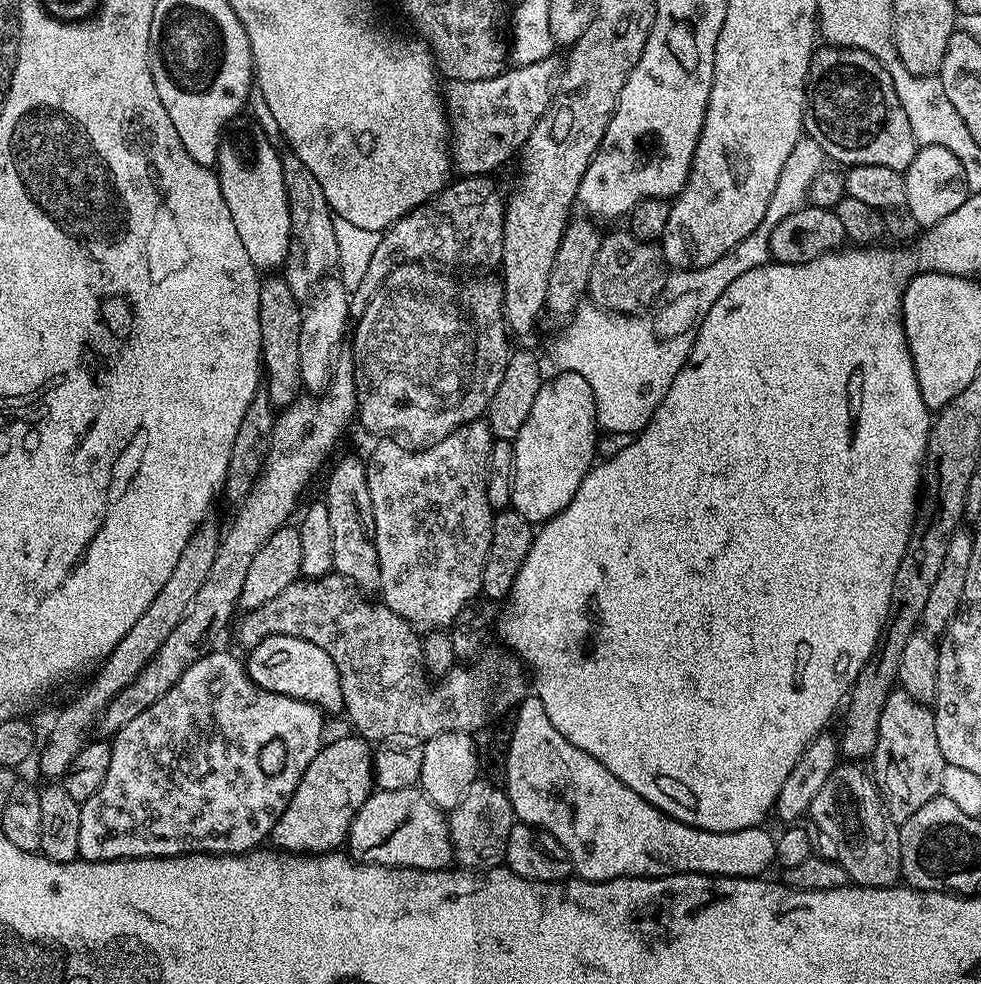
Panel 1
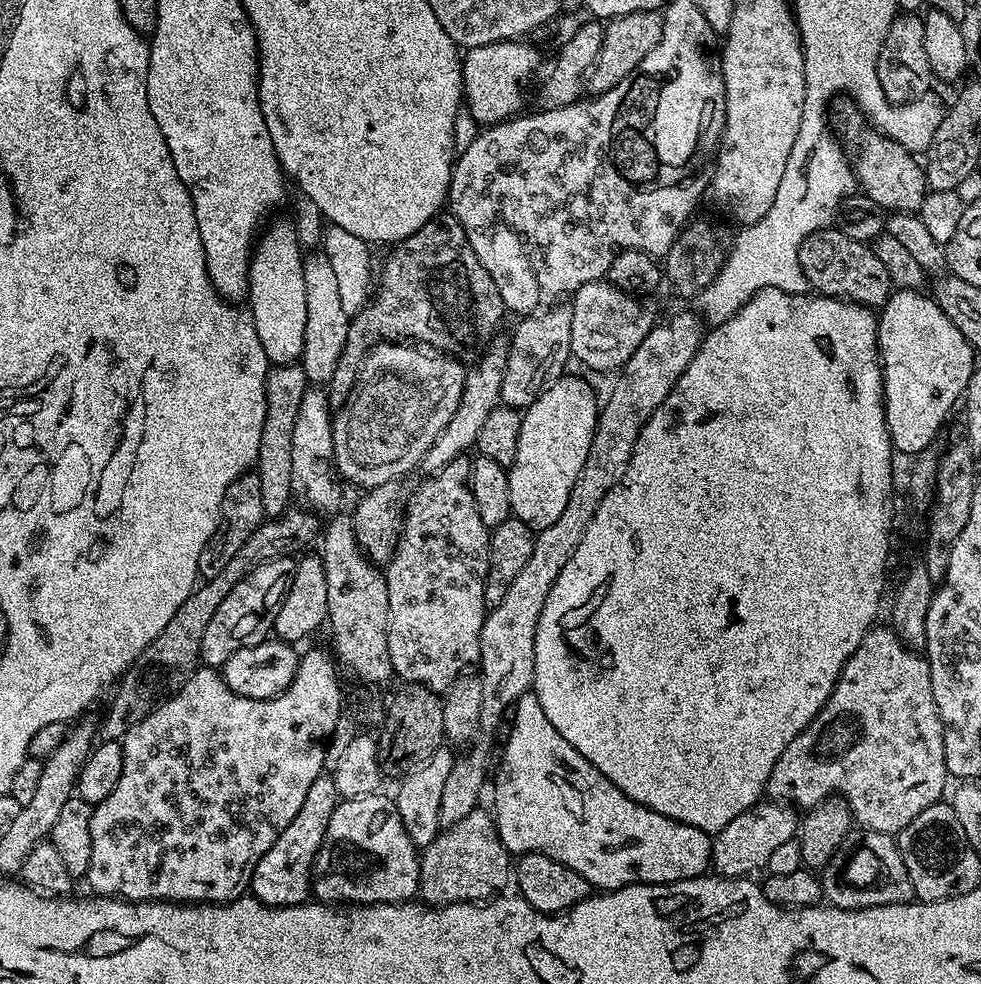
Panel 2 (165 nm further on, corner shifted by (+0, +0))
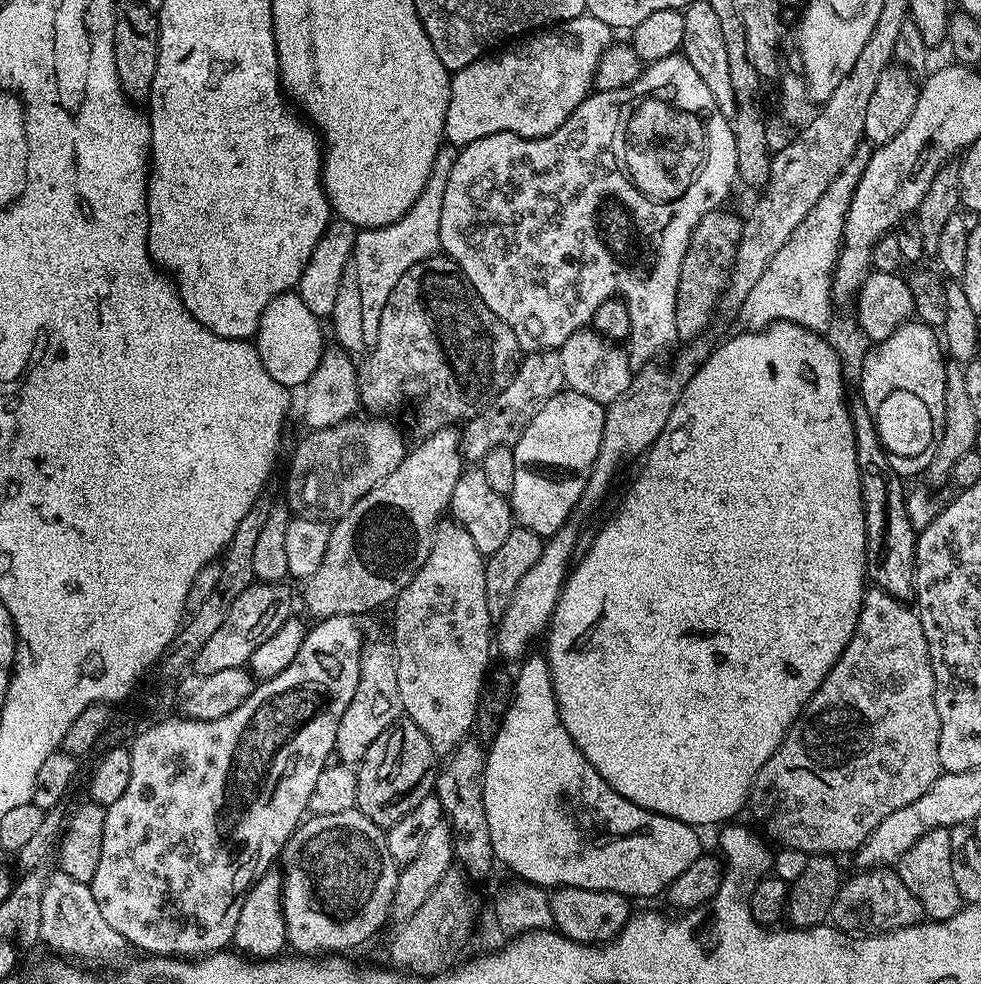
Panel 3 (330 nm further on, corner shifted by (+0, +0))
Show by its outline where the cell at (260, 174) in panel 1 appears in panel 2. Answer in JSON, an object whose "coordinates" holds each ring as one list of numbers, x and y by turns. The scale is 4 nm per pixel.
{"coordinates":[[291,223,270,224,259,233,252,250,246,307,254,318,254,330,258,330,258,342,262,342,266,358,273,365,290,364,299,361,303,354,303,334,306,331,303,268,306,256,304,252,300,253,300,237]]}

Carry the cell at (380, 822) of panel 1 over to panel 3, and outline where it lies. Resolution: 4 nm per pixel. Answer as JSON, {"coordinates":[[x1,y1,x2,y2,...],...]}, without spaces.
{"coordinates":[[353,810,305,819,285,842,282,853,282,910,288,944,300,951,297,953,347,953,347,948,356,948,359,944,366,943,385,921,389,921,400,868,396,860,390,858,390,850,386,846,387,837,385,829,370,822,366,814]]}

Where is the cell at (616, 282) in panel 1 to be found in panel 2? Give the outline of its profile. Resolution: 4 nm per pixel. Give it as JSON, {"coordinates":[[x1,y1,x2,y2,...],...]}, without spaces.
{"coordinates":[[607,279,595,280,582,286,571,297,570,346,572,356,580,359,596,372,623,368,624,364,642,346,642,338,650,334,658,315,643,299,618,289]]}

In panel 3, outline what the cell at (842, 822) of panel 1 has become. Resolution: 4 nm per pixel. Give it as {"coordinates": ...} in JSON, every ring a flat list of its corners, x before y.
{"coordinates":[[877,866,853,871,853,876,843,881,837,890,836,901,833,903,830,920,835,927,849,934,875,934,893,928,905,928,921,923,925,919,922,902,910,894,906,882,891,867]]}

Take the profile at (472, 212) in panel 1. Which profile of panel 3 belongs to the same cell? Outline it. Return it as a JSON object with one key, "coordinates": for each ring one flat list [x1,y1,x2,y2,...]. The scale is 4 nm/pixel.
{"coordinates":[[435,254,406,270,398,279,382,312,377,344,367,354,368,361,360,364,356,373,363,411,384,418,387,412,408,403,416,411,417,430,420,434,429,434,477,416,508,385,516,373,522,349,514,338,514,330,510,330,510,326,482,302,480,295,468,285,460,267,450,257]]}

